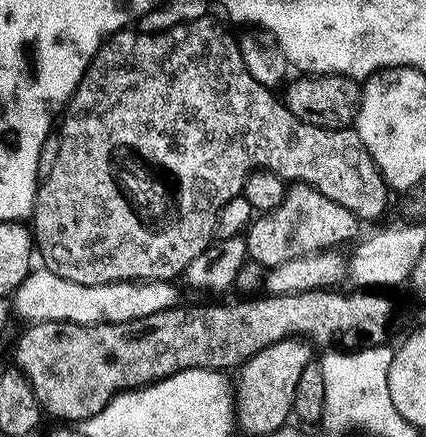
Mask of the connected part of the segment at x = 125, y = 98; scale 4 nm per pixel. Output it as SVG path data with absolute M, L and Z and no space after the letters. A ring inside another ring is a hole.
M209 17L202 21L194 21L190 25L178 25L178 29L170 29L166 33L157 35L146 35L139 29L125 29L112 36L100 48L94 61L86 69L74 97L63 108L64 124L61 127L59 124L58 127L60 144L56 147L56 160L53 161L52 168L49 171L47 168L43 176L40 191L36 195L36 210L32 212L30 220L34 228L35 246L39 254L40 251L44 254L44 259L48 262L44 262L47 270L54 271L58 277L65 278L66 281L86 286L176 281L179 275L181 278L187 272L190 264L198 261L198 257L202 257L204 252L213 246L220 210L230 201L243 196L246 178L259 170L276 174L292 185L305 183L306 186L322 193L322 197L328 197L330 201L334 201L334 205L340 205L342 209L350 209L350 213L354 213L361 221L383 217L384 210L388 207L390 188L385 185L380 167L370 157L359 133L355 129L327 131L294 117L294 113L290 113L290 109L285 107L277 96L276 99L272 96L275 94L269 88L258 85L258 81L250 77L250 69L246 69L246 61L242 61L239 38L235 34L232 36L222 24L215 23L214 20L215 18ZM116 155L136 155L136 163L132 163L132 171L136 171L136 179L144 179L144 183L148 183L148 175L144 175L144 167L148 167L148 163L152 163L152 167L160 167L160 171L164 171L164 175L172 179L168 187L176 191L176 203L164 203L164 207L176 207L176 211L160 211L160 171L152 171L152 179L156 179L156 187L148 187L148 195L156 195L156 199L152 199L152 203L148 203L148 199L140 203L140 207L152 207L152 211L144 211L144 215L140 215L140 211L136 211L136 199L128 199L128 203L124 203L124 199L112 199L112 195L120 195L120 191L112 191L112 179L116 179L116 175L112 175L112 159L116 159Z

